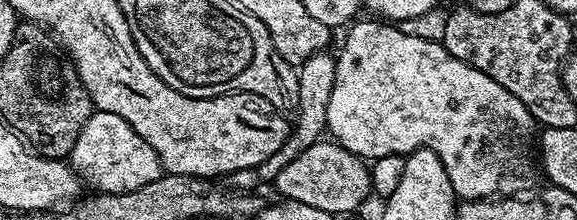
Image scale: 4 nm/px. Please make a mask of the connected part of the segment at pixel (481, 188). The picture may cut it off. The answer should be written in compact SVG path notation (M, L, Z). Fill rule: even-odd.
M361 21L348 27L341 54L336 55L335 88L331 88L331 104L327 104L327 130L332 141L366 160L396 154L408 156L424 149L435 152L443 160L443 168L447 168L454 194L461 200L517 196L528 191L525 189L539 174L534 146L539 126L523 100L507 92L503 84L495 84L479 68L455 60L442 43L407 36L397 24Z

